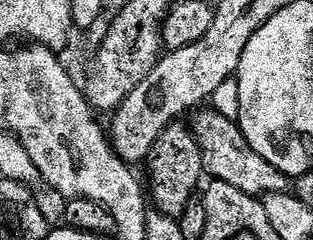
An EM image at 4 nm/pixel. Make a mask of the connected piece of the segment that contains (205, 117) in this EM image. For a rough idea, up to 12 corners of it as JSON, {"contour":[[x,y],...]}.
{"contour":[[204,111],[191,130],[204,171],[247,195],[285,194],[239,122]]}

